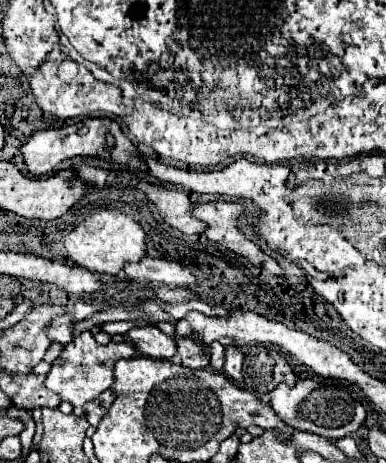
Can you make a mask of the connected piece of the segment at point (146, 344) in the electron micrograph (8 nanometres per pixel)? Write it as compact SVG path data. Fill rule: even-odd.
M155 325L133 327L127 331L127 337L137 347L137 351L143 355L159 357L159 359L173 359L177 355L175 339L159 331Z

